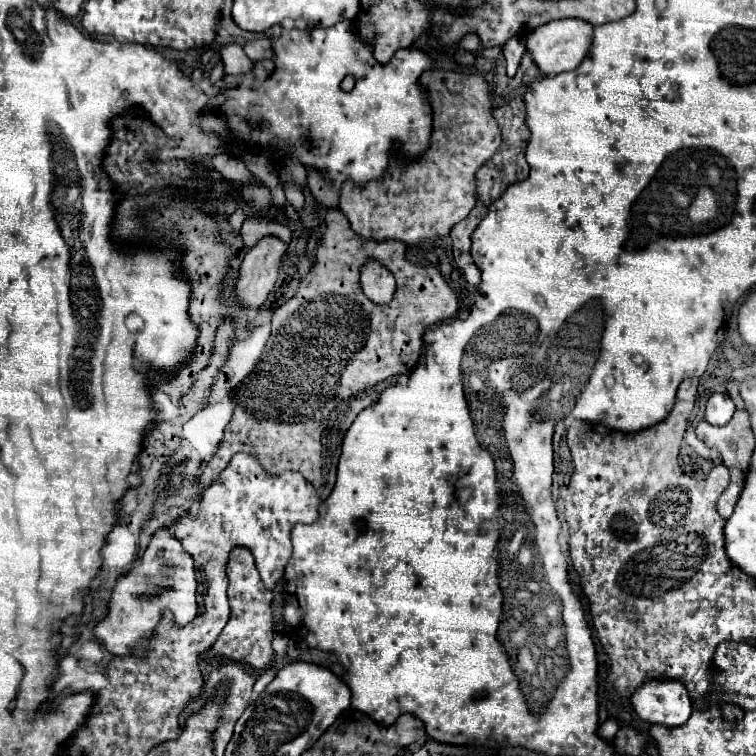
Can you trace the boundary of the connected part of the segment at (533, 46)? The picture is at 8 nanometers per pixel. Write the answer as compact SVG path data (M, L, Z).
M580 18L555 20L548 22L546 26L540 26L538 30L532 30L526 36L526 48L528 52L532 52L538 68L544 74L560 74L578 68L592 46L592 34L594 26L590 26L590 22L582 22Z

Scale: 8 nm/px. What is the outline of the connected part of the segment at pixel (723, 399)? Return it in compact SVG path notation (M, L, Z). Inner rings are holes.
M712 394L706 402L706 420L712 426L724 426L734 414L734 402L726 394Z

